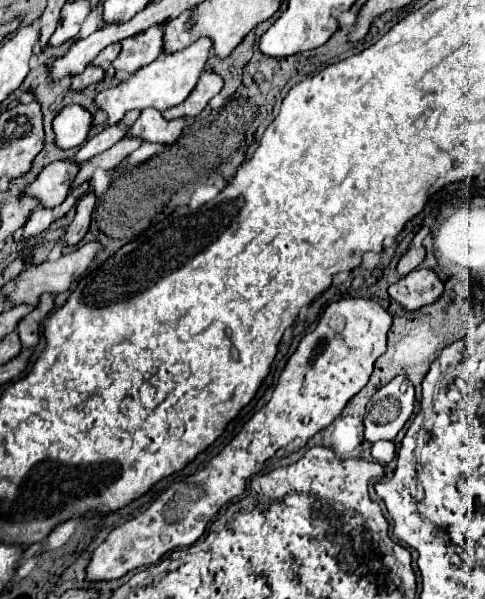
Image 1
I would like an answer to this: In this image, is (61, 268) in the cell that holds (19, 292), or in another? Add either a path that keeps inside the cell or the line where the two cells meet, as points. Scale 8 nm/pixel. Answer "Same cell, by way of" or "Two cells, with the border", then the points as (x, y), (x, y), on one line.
Same cell, by way of (40, 278)

